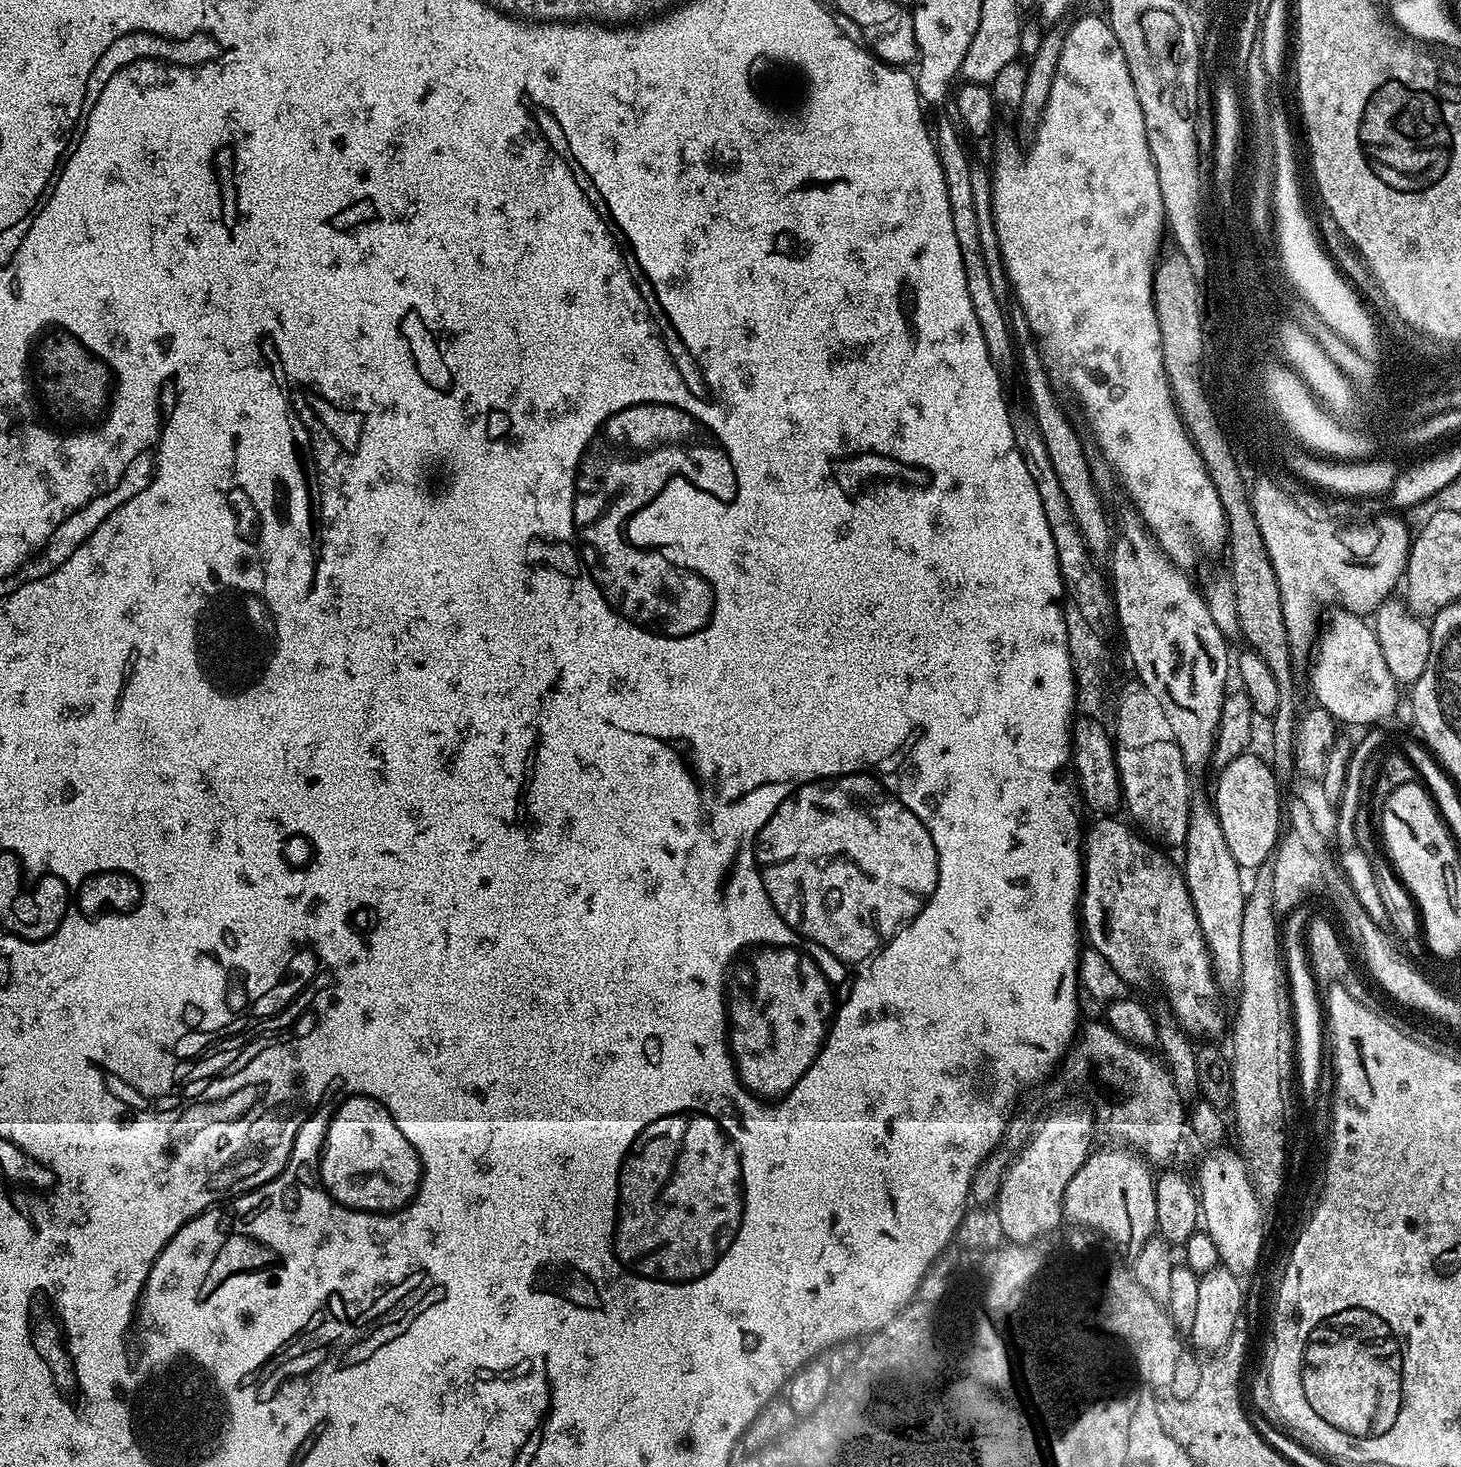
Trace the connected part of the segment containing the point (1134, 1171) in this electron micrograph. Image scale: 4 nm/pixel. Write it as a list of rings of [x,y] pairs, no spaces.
[[[1124,1146],[1116,1147],[1120,1148],[1108,1148],[1105,1152],[1093,1151],[1084,1165],[1074,1174],[1070,1184],[1066,1186],[1063,1215],[1068,1220],[1072,1219],[1073,1225],[1090,1228],[1097,1234],[1105,1232],[1120,1244],[1128,1244],[1132,1240],[1133,1249],[1139,1250],[1157,1231],[1154,1172],[1141,1153]]]

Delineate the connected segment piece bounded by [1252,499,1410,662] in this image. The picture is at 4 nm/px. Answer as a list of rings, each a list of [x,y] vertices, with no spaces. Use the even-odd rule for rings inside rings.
[[[1293,499],[1288,504],[1252,504],[1256,515],[1258,530],[1262,534],[1262,542],[1268,551],[1274,574],[1277,575],[1278,586],[1281,588],[1282,614],[1284,615],[1286,634],[1289,636],[1289,650],[1293,661],[1309,659],[1318,639],[1321,627],[1320,604],[1332,604],[1349,612],[1372,614],[1393,595],[1396,583],[1401,583],[1408,566],[1408,549],[1410,532],[1399,520],[1399,515],[1380,516],[1369,524],[1352,524],[1343,528],[1332,520],[1319,520],[1311,516],[1306,509]]]

